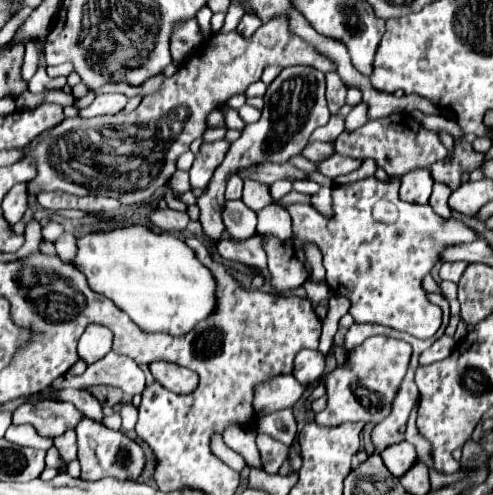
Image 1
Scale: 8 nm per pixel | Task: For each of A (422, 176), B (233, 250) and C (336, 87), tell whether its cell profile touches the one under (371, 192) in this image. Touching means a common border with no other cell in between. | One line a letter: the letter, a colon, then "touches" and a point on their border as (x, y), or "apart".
A: touches (407, 201)
B: touches (265, 252)
C: apart

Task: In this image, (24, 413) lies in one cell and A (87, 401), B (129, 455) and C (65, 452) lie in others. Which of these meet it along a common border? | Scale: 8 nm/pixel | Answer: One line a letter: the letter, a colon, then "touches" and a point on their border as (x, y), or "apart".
A: touches (72, 405)
B: touches (79, 423)
C: touches (63, 433)

